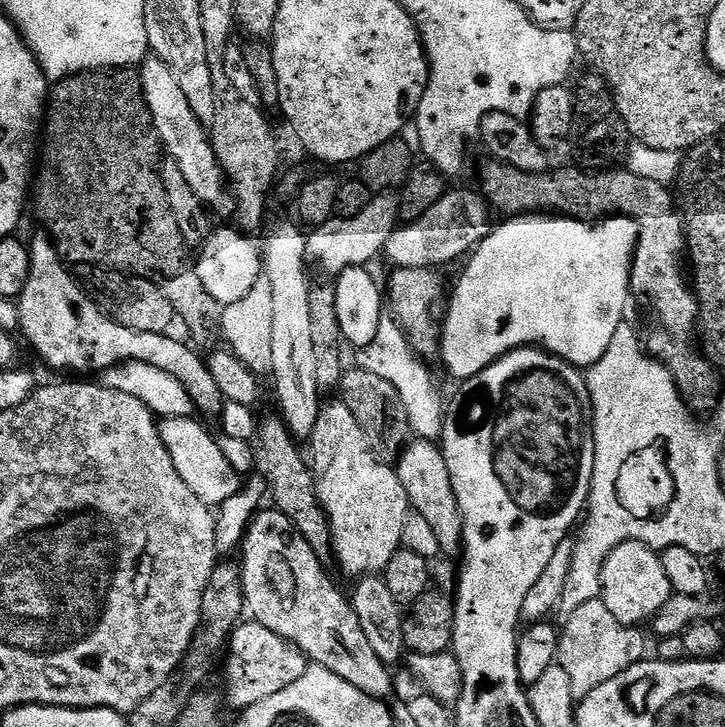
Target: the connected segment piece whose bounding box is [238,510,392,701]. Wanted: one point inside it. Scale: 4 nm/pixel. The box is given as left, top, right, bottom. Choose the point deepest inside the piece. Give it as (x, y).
(286, 588)

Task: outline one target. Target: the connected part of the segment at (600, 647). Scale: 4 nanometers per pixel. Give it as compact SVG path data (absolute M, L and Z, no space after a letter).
M601 599L586 602L586 606L581 606L576 613L570 614L559 633L558 662L570 677L570 687L574 690L577 702L587 698L598 686L602 686L602 682L618 678L618 674L649 655L649 637L644 637L640 631L639 627L618 622L618 618L606 610Z

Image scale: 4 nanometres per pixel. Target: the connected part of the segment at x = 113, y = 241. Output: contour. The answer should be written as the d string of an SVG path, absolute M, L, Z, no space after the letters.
M135 67L131 68L96 68L93 72L79 72L64 80L57 80L51 85L46 105L46 115L42 121L42 147L38 152L38 167L34 172L34 200L36 196L36 216L44 223L46 233L56 251L69 265L79 266L93 264L95 268L111 268L113 272L127 272L130 276L141 276L154 282L170 298L179 323L184 323L192 331L195 343L201 349L212 350L218 344L218 329L222 306L210 294L206 294L206 286L202 286L202 278L198 278L196 265L190 259L189 249L182 238L182 230L178 230L178 221L174 219L174 210L170 210L170 202L166 198L164 179L160 173L162 167L162 145L160 135L154 126L154 118L150 114L150 106L144 97L140 85L140 74Z

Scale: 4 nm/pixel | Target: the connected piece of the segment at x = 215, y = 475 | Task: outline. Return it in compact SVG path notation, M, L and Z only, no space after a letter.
M187 415L182 418L163 418L158 424L160 437L166 450L170 450L170 458L174 461L174 470L178 470L178 478L186 482L187 488L206 507L217 510L228 498L238 494L242 485L242 476L234 470L234 466L230 466L226 454L222 454L220 440L212 437L199 424L201 421L196 420L191 420Z

